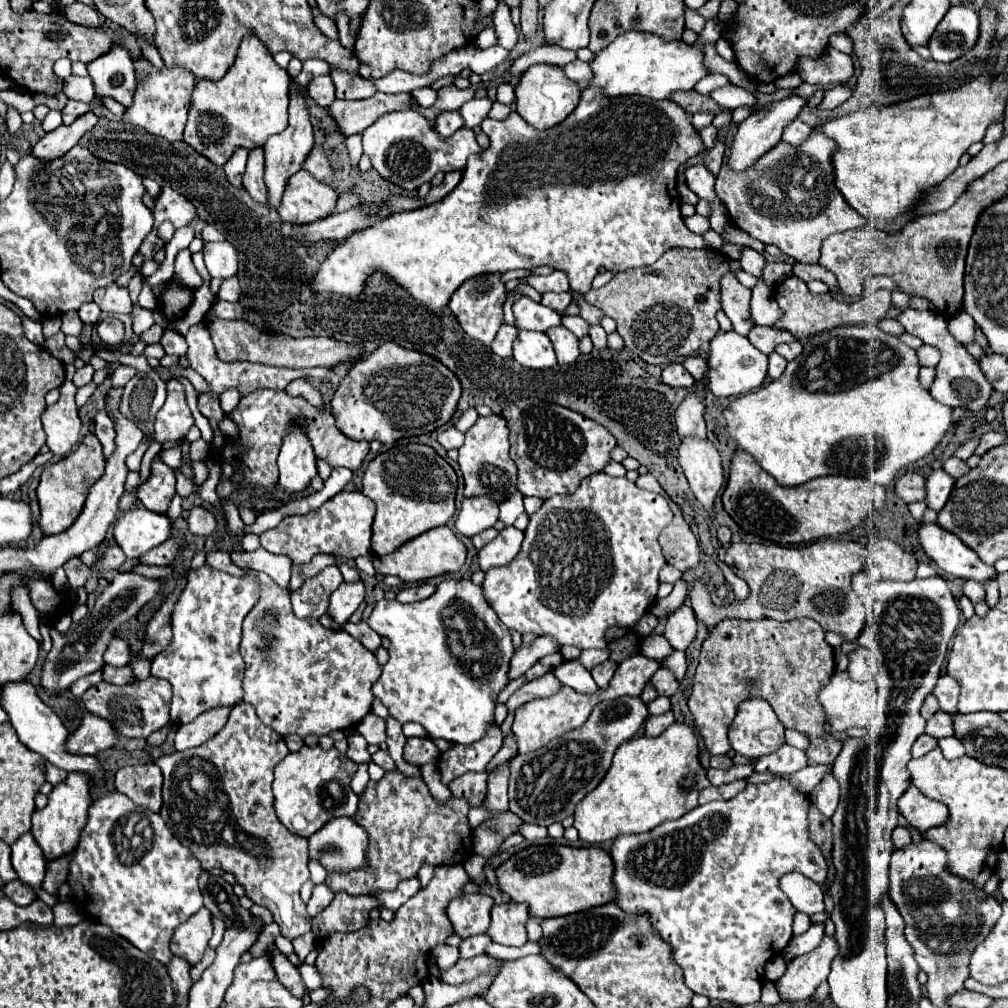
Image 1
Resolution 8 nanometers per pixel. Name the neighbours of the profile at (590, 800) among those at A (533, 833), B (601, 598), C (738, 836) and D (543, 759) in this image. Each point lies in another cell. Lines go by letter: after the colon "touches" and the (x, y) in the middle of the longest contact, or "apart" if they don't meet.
A: apart
B: apart
C: touches (654, 827)
D: touches (604, 774)

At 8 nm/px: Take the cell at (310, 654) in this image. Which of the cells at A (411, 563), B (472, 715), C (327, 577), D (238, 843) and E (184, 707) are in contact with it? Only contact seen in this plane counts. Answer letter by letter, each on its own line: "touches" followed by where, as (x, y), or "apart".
A: apart
B: touches (376, 681)
C: touches (297, 615)
D: touches (260, 718)
E: touches (241, 635)

